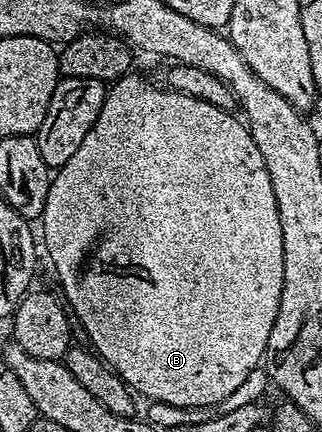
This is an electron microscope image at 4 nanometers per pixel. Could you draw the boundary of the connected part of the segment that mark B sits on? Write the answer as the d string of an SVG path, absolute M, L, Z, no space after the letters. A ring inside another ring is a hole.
M134 75L121 76L109 85L100 118L96 118L92 130L88 130L84 142L80 142L76 154L72 154L66 165L53 173L48 202L44 202L40 217L40 236L46 239L44 252L50 255L50 264L62 287L61 295L73 319L82 323L90 339L89 347L131 390L139 397L147 396L158 404L171 404L174 408L220 406L224 398L228 398L228 394L232 394L232 390L236 390L236 386L240 386L240 382L244 382L244 378L263 363L268 334L274 332L276 314L282 301L284 238L272 178L268 178L266 163L249 127L241 119L238 121L234 112L225 112L208 102L171 92L157 83L149 84L144 77Z

